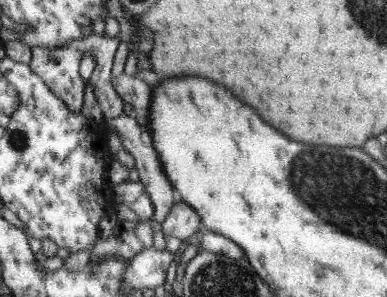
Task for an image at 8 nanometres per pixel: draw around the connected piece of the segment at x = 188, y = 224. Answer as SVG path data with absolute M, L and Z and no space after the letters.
M184 199L176 202L176 208L172 208L172 216L164 222L166 237L172 234L182 242L188 241L199 232L203 222L198 211L186 203Z

